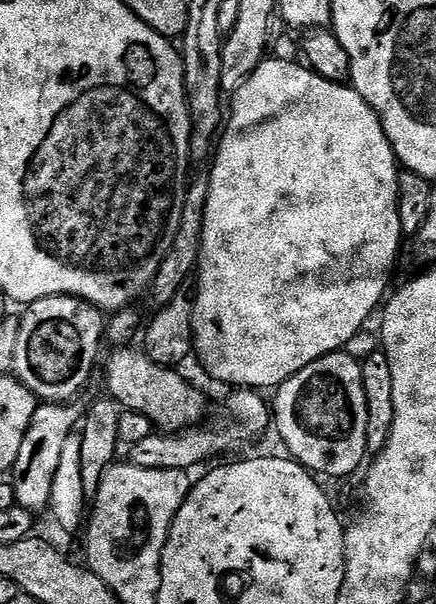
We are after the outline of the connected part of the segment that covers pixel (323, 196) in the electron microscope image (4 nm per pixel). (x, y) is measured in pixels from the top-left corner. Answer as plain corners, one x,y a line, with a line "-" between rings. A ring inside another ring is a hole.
265,59
254,70
252,77
234,93
231,100
230,115
215,145
214,159
211,161
212,172
208,176
208,201
202,226
200,263
194,280
196,296
192,300
192,343
195,359
200,359
201,366
214,379
232,384
236,388
275,390
291,376
298,374
298,370
310,366
310,362
331,352
347,349
350,338
362,331
367,325
364,323
371,318
372,311
381,307
389,291
388,283
392,280
396,255
400,252
400,240
402,241
398,218
398,182
401,169
375,110
347,83
322,78
303,63

